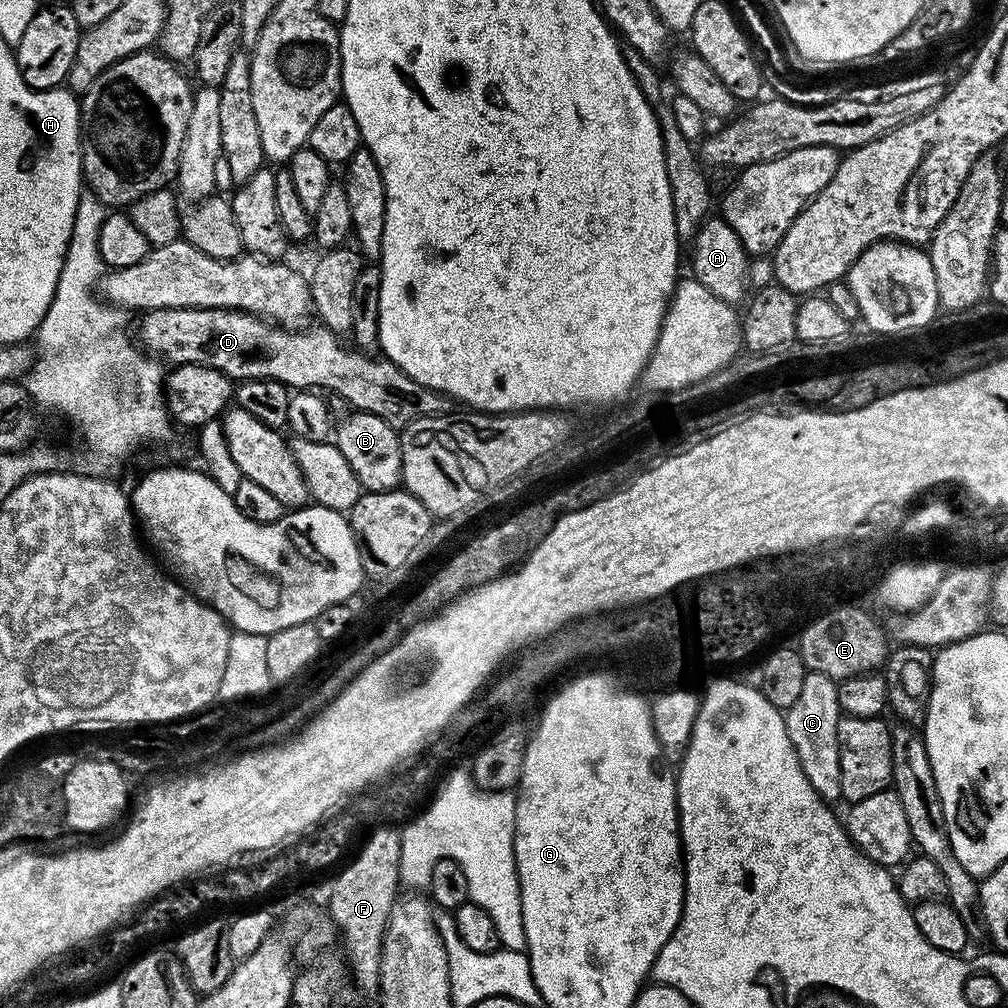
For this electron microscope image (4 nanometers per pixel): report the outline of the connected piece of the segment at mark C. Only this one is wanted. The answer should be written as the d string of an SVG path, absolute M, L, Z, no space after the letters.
M809 672L802 685L802 695L784 712L790 742L798 754L802 774L826 802L839 801L842 790L842 770L838 766L838 722L841 718L838 684L826 674Z

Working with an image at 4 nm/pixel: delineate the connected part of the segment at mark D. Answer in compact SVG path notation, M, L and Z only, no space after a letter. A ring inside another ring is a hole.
M159 308L153 312L143 313L142 320L144 325L140 328L139 343L153 357L164 362L169 360L169 365L172 366L205 364L226 374L233 382L277 380L279 384L287 384L292 390L329 388L349 404L349 409L374 414L397 430L403 430L410 422L423 416L439 416L449 411L450 400L444 393L422 386L387 358L373 358L347 343L340 344L341 339L337 333L331 332L319 322L303 330L293 330L282 328L278 324L252 315L251 312L239 312L233 308Z

